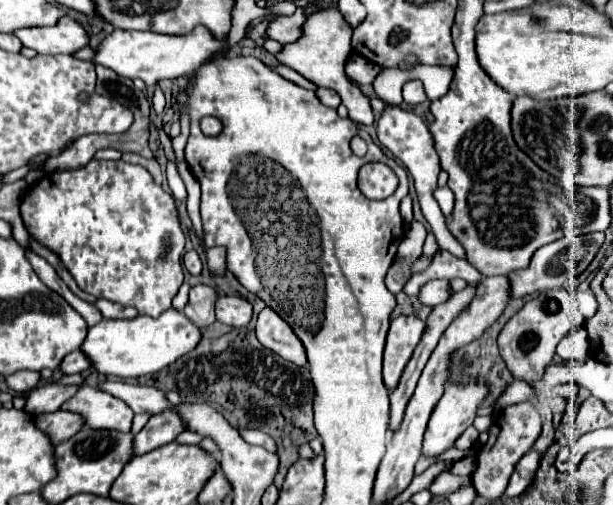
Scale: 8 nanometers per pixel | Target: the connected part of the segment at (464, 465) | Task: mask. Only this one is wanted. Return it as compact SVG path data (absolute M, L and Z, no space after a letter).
M465 457L465 459L459 459L459 461L451 467L451 473L455 473L455 475L471 475L473 469L475 469L473 457Z

